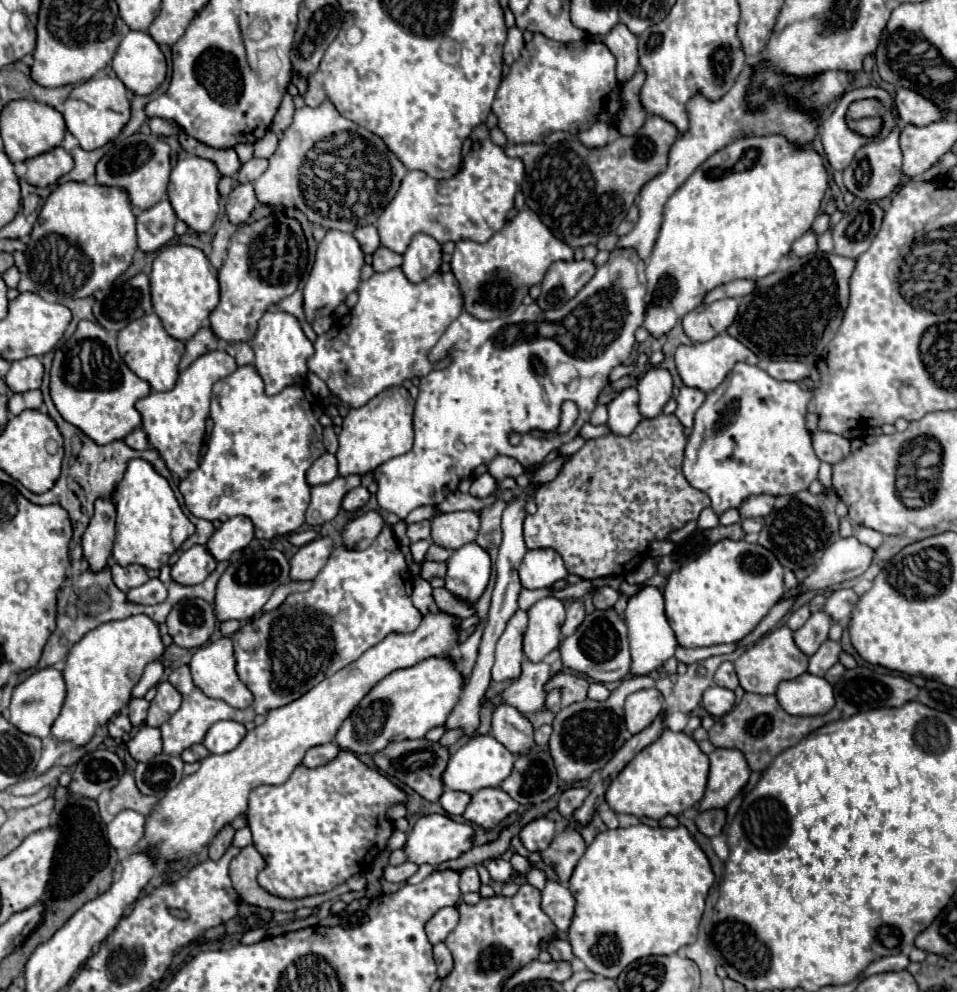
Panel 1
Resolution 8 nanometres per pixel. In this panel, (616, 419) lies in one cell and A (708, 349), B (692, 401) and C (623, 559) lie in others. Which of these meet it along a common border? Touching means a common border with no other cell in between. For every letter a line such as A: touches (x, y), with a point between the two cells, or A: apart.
A: apart
B: apart
C: touches (626, 435)

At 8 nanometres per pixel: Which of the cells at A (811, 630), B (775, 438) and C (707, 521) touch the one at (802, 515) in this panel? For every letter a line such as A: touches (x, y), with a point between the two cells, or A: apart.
A: apart
B: touches (791, 494)
C: apart

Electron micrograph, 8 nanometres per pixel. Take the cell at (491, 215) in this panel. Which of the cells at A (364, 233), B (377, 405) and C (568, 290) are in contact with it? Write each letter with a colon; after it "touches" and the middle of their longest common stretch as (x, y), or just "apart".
A: touches (378, 233)
B: apart
C: apart

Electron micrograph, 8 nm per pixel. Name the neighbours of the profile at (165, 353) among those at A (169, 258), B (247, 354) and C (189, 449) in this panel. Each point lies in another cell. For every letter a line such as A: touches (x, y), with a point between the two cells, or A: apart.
A: touches (165, 328)
B: apart
C: touches (168, 389)

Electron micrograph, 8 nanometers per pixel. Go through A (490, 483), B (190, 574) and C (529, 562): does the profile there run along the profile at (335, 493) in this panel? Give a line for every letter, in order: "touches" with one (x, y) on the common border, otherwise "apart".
A: apart
B: apart
C: apart

